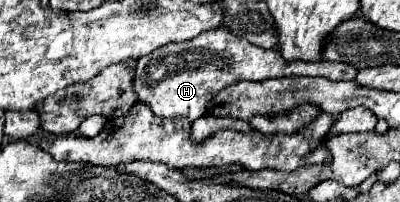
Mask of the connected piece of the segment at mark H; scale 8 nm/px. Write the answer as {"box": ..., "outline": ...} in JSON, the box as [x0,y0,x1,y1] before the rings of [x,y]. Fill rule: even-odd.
{"box":[134,28,356,120],"outline":[[[218,28],[200,34],[190,42],[162,46],[154,50],[154,54],[142,56],[138,60],[134,88],[138,98],[142,102],[148,102],[154,114],[196,120],[206,114],[210,100],[222,88],[238,80],[266,80],[282,76],[324,76],[328,80],[354,80],[356,74],[356,68],[348,68],[348,64],[340,62],[286,62],[278,50],[264,50],[256,44],[250,44],[246,38],[234,36],[226,28]]]}

